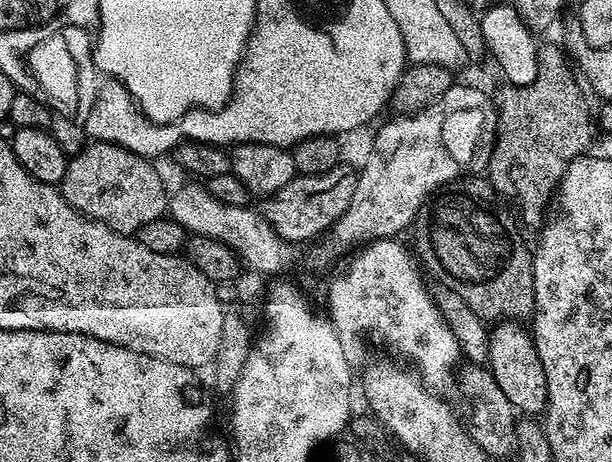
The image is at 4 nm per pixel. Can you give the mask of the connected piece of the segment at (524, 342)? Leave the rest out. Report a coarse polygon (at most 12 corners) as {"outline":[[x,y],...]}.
{"outline":[[528,327],[489,330],[491,375],[523,416],[547,409],[545,368]]}

